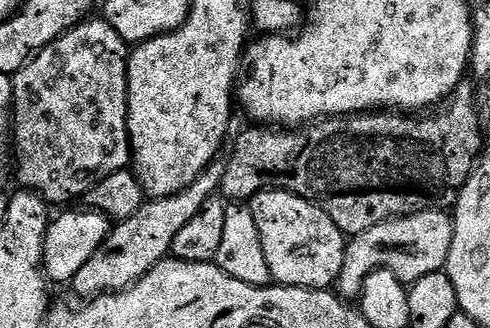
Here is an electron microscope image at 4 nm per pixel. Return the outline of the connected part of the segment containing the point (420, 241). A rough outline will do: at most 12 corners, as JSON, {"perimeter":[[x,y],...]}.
{"perimeter":[[446,210],[374,224],[345,245],[334,287],[359,299],[366,276],[405,284],[447,267]]}

